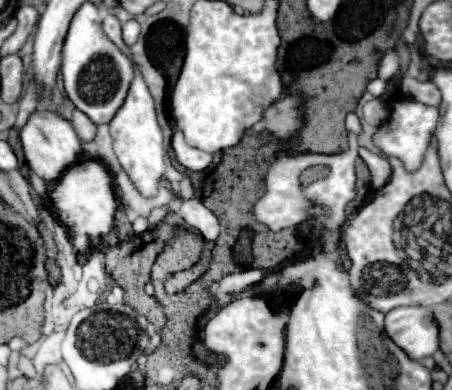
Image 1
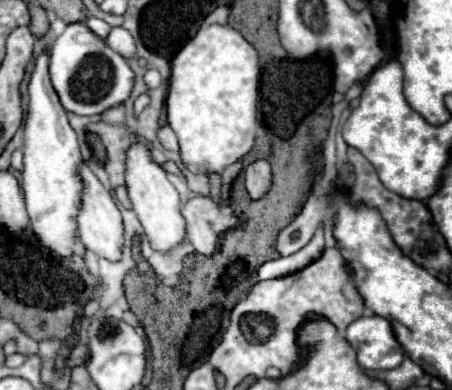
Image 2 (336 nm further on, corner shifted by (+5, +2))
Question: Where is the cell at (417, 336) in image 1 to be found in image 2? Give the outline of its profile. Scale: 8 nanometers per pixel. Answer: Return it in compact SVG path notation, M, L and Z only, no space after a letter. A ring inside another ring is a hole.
M365 314L355 320L347 328L345 338L355 348L357 362L365 370L397 368L405 358L391 322L377 314Z

